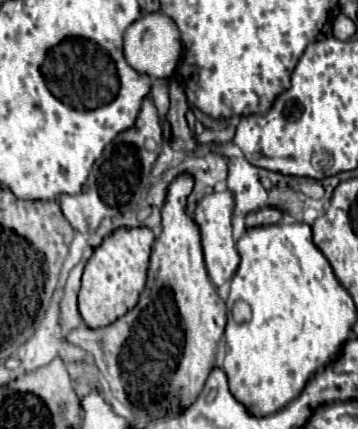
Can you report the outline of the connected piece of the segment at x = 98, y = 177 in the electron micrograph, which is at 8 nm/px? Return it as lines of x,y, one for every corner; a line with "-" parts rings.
147,97
143,101
143,107
137,115
137,121
131,129
121,133
111,145
105,147
101,159
97,159
95,167
91,169
91,175
87,179
87,185
83,187
83,193
79,195
61,195
59,203
63,209
63,215
71,223
71,227
79,233
95,231
103,217
113,217
121,211
121,207
135,207
141,201
141,195
145,187
149,185
149,173
151,165
155,163
163,143
163,129
157,117
157,109

